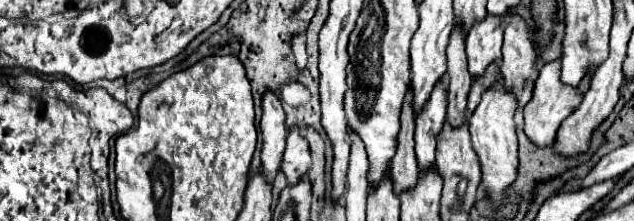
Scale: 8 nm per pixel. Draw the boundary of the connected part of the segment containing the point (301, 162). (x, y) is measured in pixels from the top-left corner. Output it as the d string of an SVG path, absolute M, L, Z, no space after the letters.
M293 128L287 134L287 148L285 148L283 164L281 164L281 170L287 178L287 186L295 186L297 182L301 182L301 178L305 178L309 170L309 164L311 164L309 144L307 140L301 138L299 128Z

